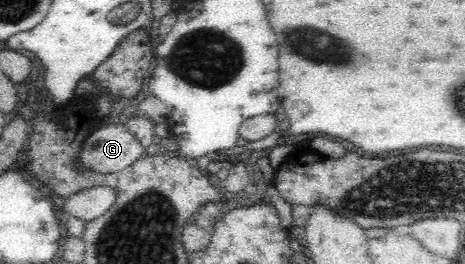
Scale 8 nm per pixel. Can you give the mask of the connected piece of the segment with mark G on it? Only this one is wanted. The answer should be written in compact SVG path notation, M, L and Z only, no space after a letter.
M108 125L90 133L80 149L80 161L92 172L110 174L126 170L146 151L126 125Z

